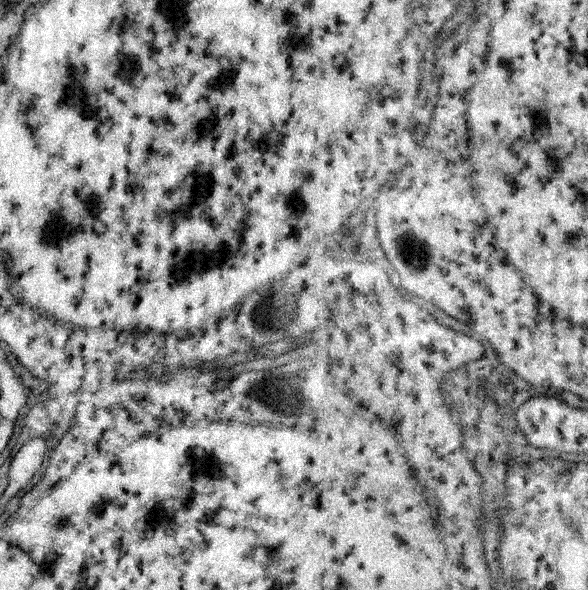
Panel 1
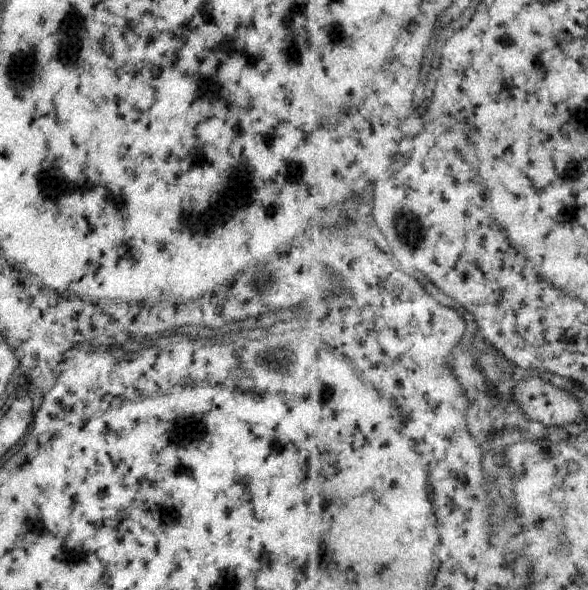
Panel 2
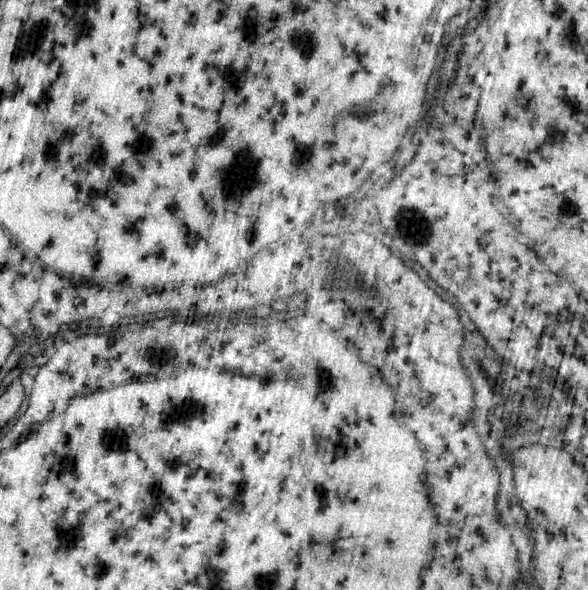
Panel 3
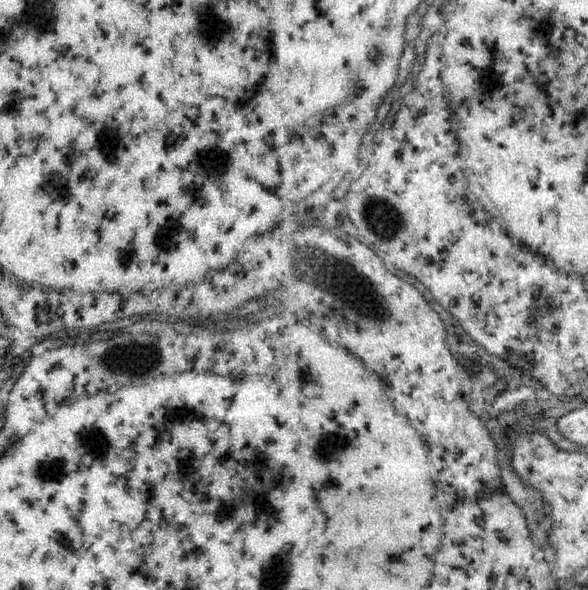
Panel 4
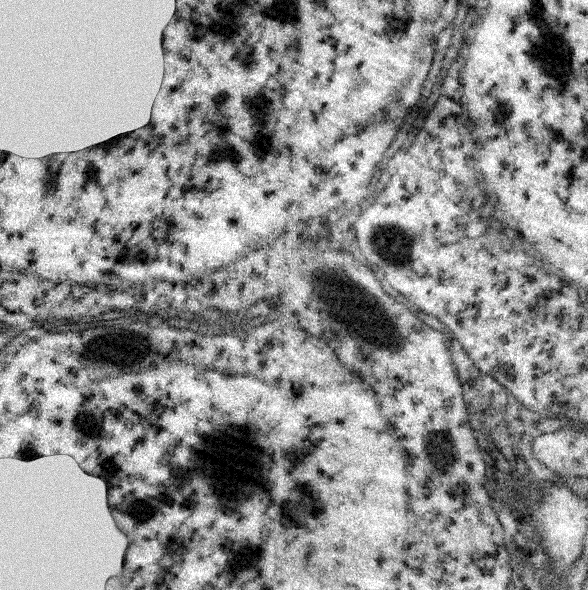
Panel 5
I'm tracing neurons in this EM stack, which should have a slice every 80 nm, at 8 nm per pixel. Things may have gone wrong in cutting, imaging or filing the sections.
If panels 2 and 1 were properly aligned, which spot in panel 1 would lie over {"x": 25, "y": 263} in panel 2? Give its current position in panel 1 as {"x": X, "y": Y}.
{"x": 33, "y": 298}

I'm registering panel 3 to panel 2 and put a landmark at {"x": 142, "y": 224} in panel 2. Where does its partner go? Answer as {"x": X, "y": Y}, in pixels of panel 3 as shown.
{"x": 145, "y": 208}

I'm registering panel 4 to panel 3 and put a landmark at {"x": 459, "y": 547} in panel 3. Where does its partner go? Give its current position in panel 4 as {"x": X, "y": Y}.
{"x": 466, "y": 529}

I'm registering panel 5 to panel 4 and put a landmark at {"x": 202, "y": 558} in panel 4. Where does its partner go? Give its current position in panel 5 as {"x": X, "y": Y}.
{"x": 175, "y": 548}

